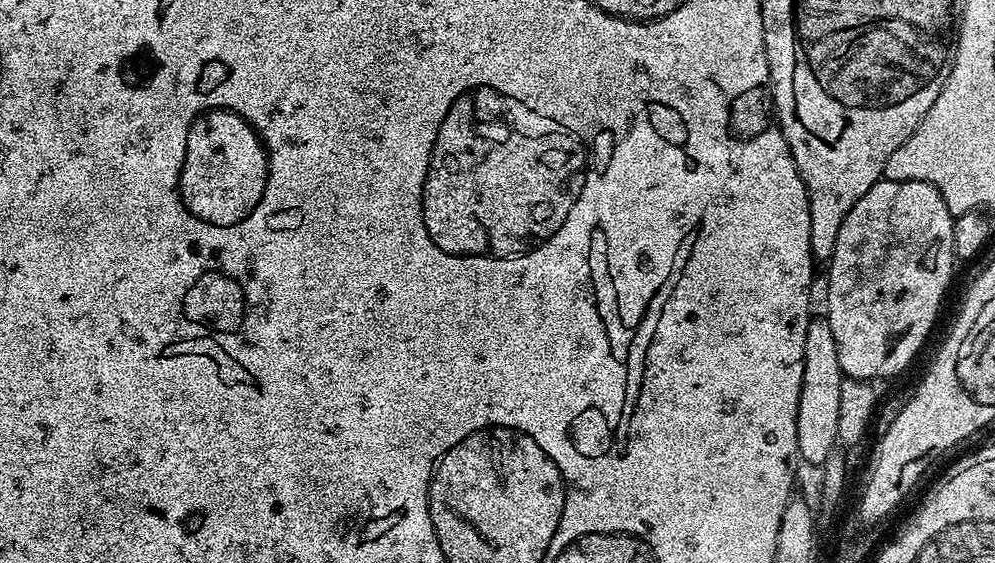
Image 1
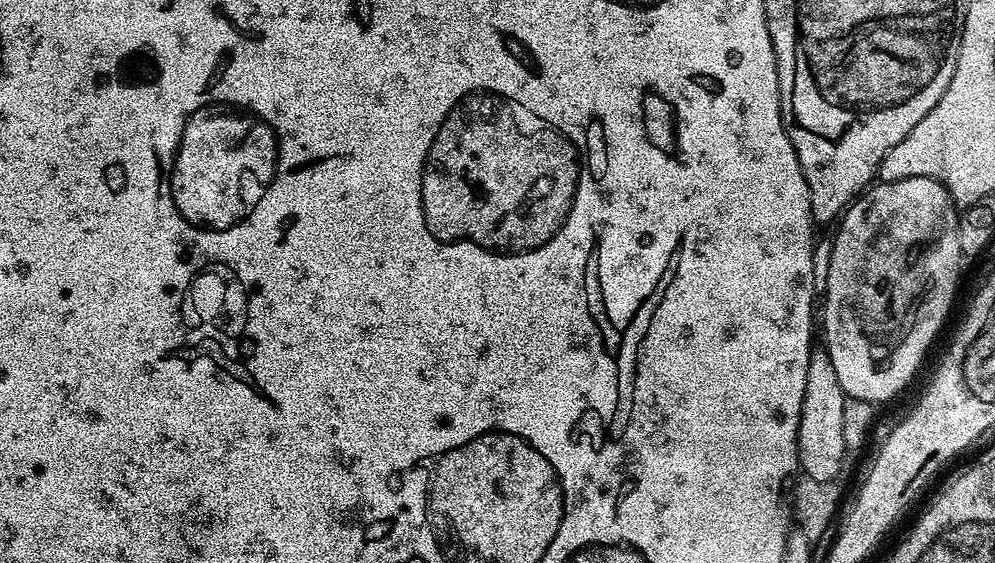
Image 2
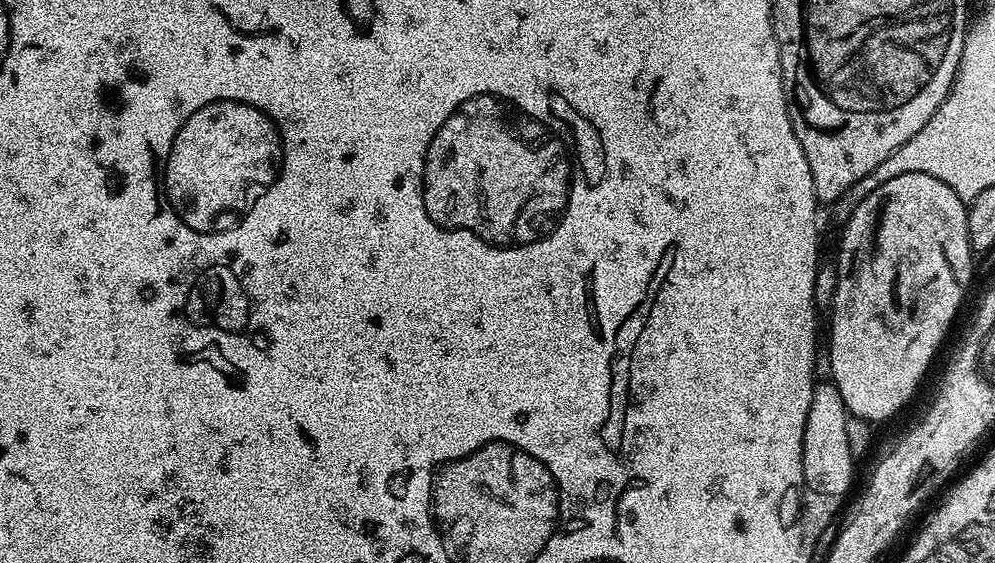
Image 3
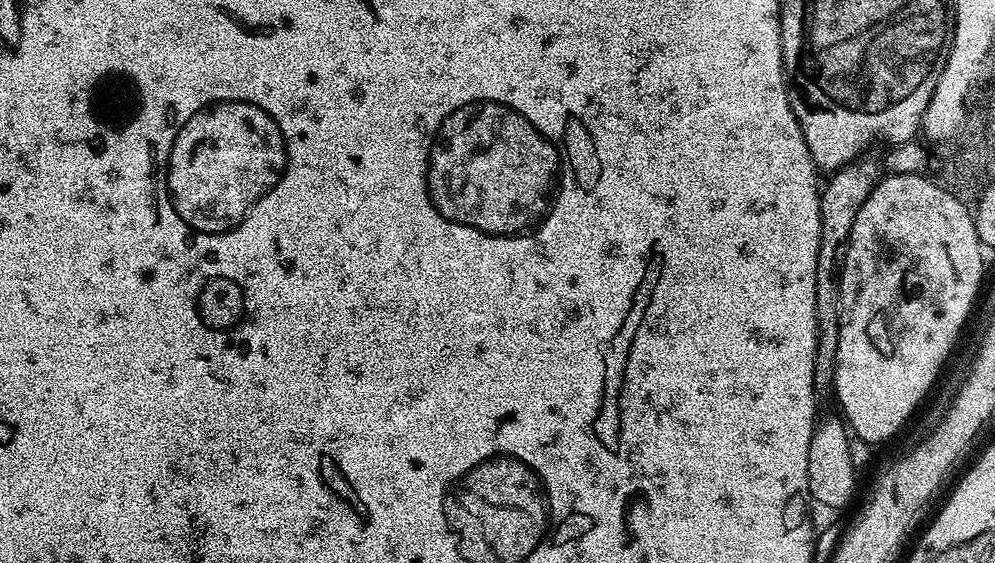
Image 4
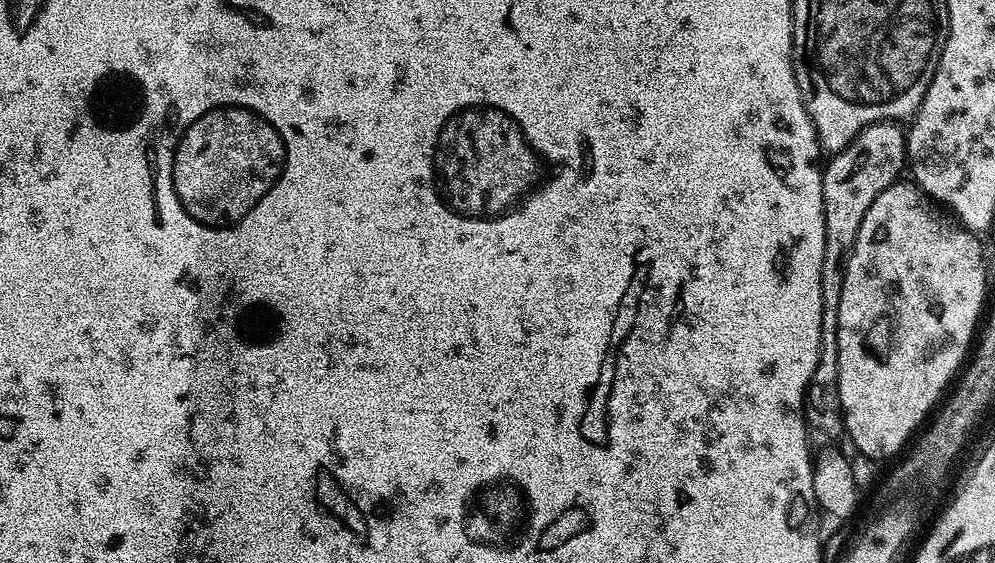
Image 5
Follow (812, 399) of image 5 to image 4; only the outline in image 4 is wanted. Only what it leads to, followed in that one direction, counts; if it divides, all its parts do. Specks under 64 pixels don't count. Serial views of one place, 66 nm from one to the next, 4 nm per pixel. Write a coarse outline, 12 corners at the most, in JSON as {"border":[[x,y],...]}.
{"border":[[853,160],[820,194],[814,386],[836,378],[844,251],[882,168]]}

